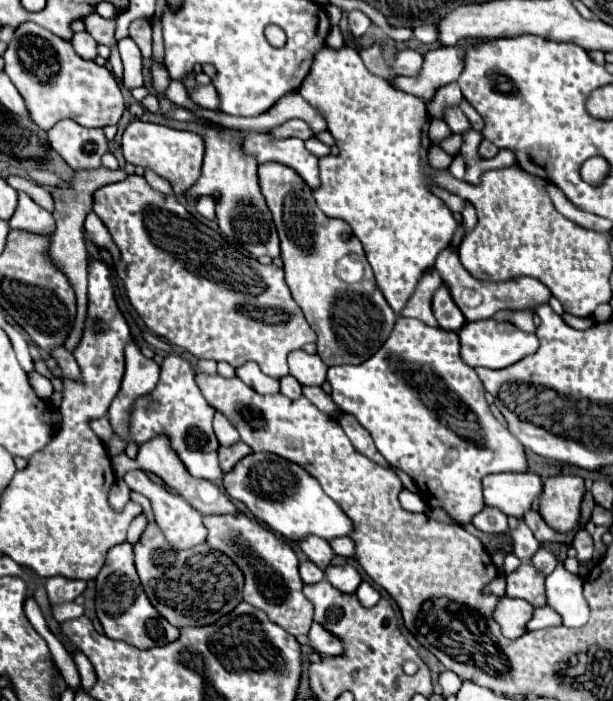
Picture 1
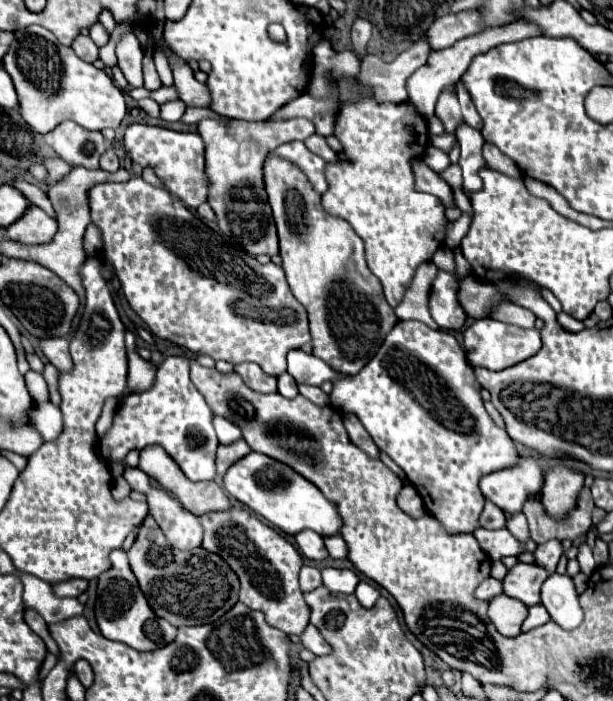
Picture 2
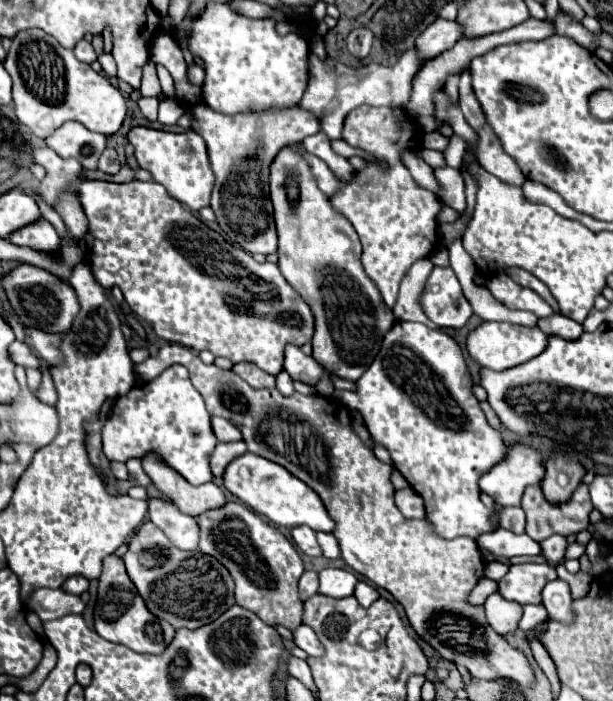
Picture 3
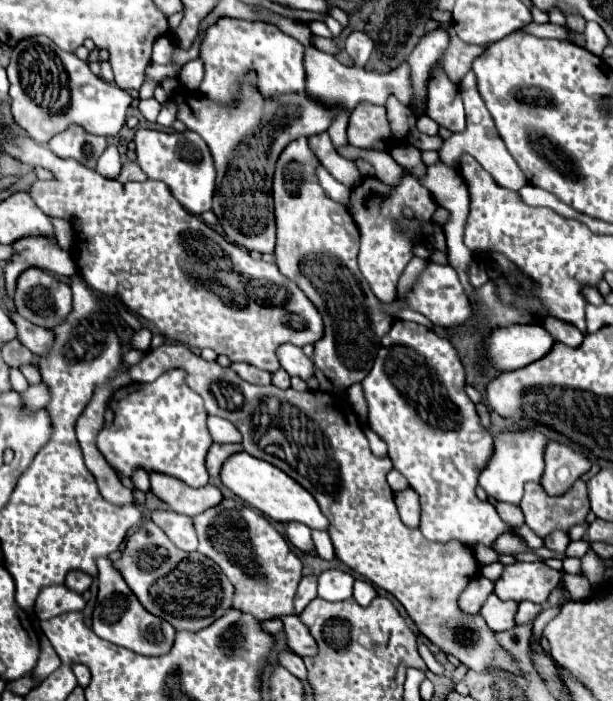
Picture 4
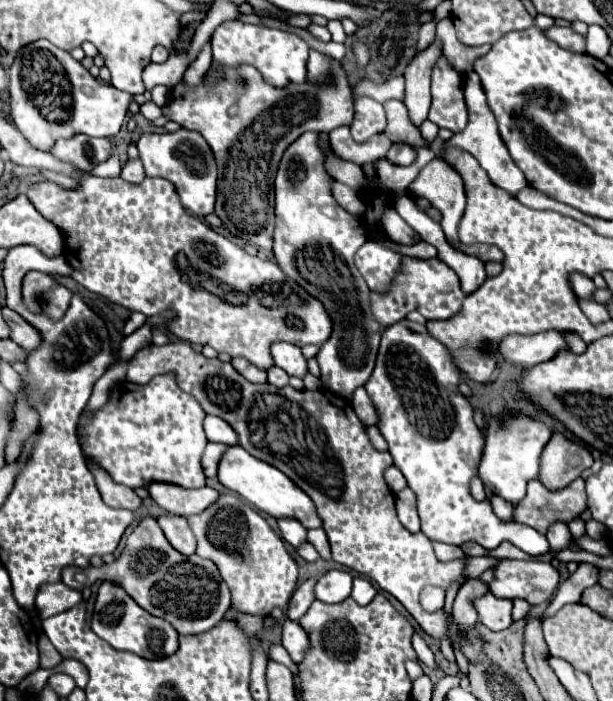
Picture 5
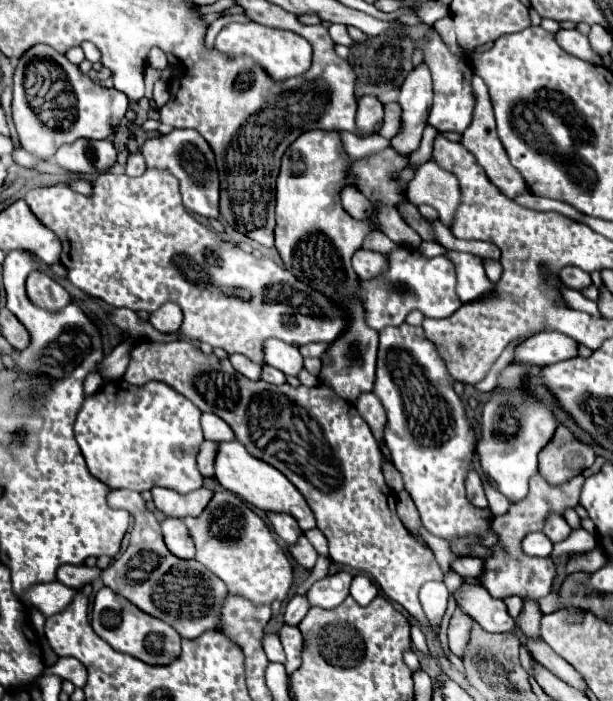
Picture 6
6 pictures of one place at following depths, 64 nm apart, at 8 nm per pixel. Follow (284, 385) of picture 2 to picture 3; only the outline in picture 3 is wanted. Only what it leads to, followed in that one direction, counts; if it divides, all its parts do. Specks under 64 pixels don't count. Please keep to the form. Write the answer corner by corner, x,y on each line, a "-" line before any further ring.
282,370
278,376
276,376
276,388
284,394
284,396
290,396
294,392
294,386
292,386
292,378
288,376
286,370

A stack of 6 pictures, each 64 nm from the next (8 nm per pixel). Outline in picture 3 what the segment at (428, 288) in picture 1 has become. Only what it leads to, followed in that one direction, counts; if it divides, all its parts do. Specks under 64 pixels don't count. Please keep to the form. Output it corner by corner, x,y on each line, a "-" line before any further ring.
429,258
417,260
403,278
396,306
392,308
396,320
412,320
412,322
422,322
428,328
434,328
434,324
424,316
420,308
420,296
424,284
431,274
434,265

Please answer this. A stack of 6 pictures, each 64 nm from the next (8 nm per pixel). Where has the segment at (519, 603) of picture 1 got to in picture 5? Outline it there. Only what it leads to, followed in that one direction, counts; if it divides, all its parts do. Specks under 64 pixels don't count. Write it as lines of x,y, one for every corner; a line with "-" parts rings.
490,592
474,600
474,608
478,612
480,624
486,628
500,632
512,624
512,602
494,598

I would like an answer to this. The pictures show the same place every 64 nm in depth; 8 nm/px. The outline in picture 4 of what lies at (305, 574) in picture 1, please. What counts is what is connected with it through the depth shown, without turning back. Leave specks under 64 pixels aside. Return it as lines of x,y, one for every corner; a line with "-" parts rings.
304,576
300,580
298,592
294,596
294,612
296,616
302,614
302,610
316,598
316,576

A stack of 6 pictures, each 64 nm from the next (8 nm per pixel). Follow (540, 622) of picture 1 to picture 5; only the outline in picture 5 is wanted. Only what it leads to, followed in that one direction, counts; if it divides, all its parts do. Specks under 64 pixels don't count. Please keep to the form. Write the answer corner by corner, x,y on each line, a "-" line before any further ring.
514,598
512,604
514,604
514,608
512,608
512,618
514,618
514,620
524,620
524,618
530,614
530,608
532,608
532,606
530,606
526,600

